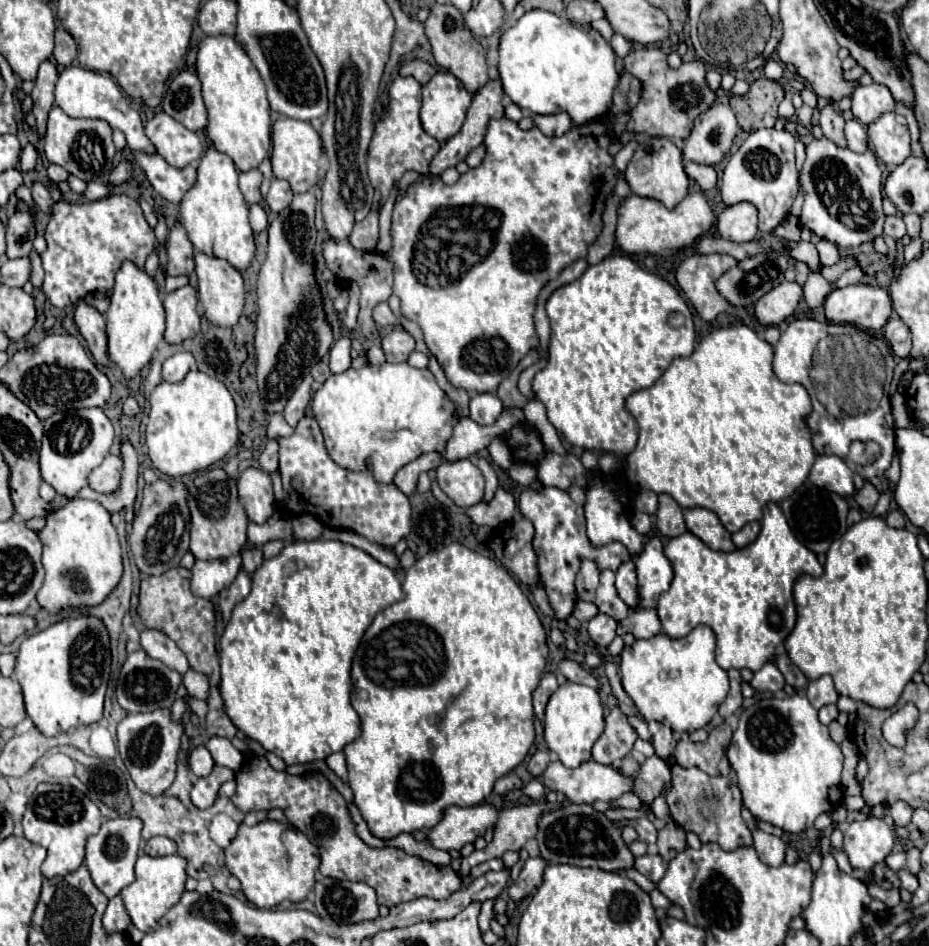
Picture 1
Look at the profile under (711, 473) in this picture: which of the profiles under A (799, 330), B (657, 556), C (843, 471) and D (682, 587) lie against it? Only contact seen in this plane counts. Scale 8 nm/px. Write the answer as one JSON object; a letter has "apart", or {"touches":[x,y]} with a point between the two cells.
{"A":{"touches":[779,378]},"B":"apart","C":{"touches":[811,467]},"D":{"touches":[764,505]}}

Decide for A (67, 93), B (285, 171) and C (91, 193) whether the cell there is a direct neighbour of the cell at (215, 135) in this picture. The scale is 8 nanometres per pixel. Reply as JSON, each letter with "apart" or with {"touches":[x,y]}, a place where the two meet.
{"A":"apart","B":{"touches":[270,138]},"C":"apart"}

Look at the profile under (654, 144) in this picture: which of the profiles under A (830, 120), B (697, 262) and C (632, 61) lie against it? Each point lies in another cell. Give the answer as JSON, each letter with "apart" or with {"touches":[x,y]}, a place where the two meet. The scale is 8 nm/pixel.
{"A":"apart","B":"apart","C":{"touches":[659,137]}}

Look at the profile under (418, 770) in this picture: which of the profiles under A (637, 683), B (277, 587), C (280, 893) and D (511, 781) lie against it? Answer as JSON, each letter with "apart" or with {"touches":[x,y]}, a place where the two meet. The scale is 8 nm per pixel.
{"A":"apart","B":{"touches":[353,658]},"C":"apart","D":{"touches":[500,777]}}

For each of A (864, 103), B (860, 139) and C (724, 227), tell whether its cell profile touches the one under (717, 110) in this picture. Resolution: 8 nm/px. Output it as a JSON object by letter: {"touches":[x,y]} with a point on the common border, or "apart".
{"A":"apart","B":"apart","C":"apart"}

